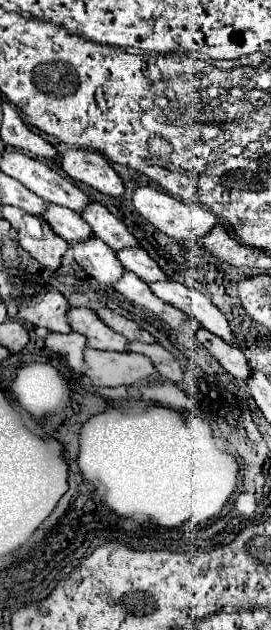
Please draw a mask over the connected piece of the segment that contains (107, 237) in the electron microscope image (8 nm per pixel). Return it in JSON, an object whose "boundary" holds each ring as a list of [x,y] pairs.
{"boundary":[[[91,202],[89,206],[85,206],[85,210],[81,212],[81,216],[85,218],[85,222],[91,226],[91,232],[95,238],[101,238],[109,248],[113,250],[121,250],[121,248],[129,248],[129,246],[137,246],[135,236],[127,230],[127,226],[115,218],[105,206]]]}

